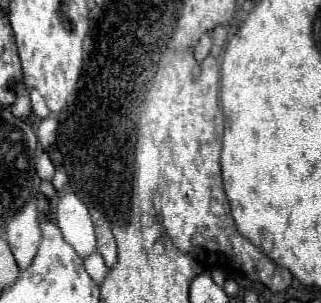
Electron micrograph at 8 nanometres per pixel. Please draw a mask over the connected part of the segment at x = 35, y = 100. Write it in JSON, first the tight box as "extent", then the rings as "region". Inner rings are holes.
{"extent":[29,91,51,119],"region":[[[29,91],[29,95],[31,95],[31,113],[33,115],[37,115],[39,119],[45,119],[45,117],[49,117],[51,113],[49,113],[49,109],[47,109],[47,105],[45,105],[45,99],[37,93],[37,91]]]}

